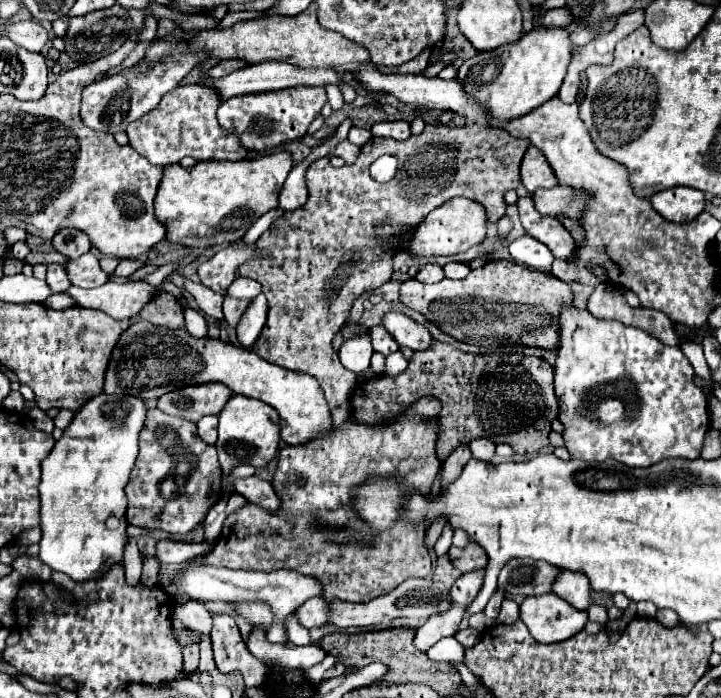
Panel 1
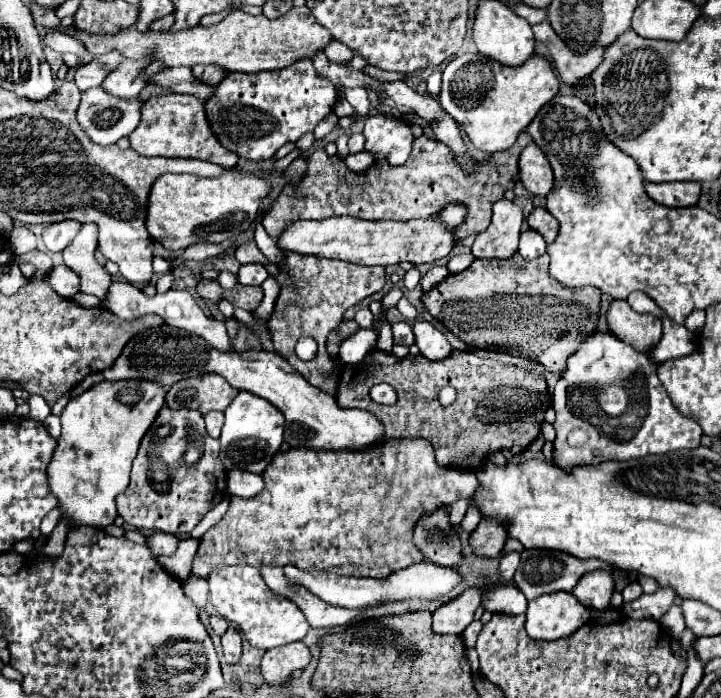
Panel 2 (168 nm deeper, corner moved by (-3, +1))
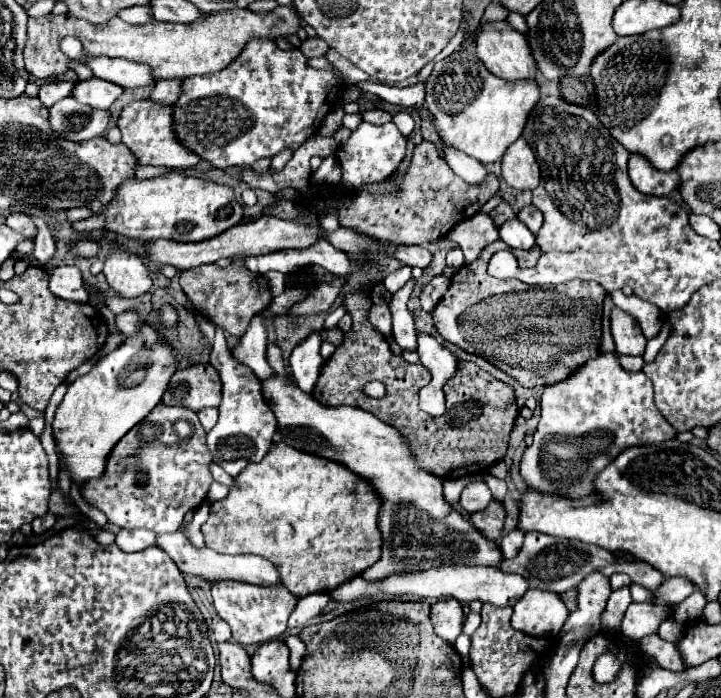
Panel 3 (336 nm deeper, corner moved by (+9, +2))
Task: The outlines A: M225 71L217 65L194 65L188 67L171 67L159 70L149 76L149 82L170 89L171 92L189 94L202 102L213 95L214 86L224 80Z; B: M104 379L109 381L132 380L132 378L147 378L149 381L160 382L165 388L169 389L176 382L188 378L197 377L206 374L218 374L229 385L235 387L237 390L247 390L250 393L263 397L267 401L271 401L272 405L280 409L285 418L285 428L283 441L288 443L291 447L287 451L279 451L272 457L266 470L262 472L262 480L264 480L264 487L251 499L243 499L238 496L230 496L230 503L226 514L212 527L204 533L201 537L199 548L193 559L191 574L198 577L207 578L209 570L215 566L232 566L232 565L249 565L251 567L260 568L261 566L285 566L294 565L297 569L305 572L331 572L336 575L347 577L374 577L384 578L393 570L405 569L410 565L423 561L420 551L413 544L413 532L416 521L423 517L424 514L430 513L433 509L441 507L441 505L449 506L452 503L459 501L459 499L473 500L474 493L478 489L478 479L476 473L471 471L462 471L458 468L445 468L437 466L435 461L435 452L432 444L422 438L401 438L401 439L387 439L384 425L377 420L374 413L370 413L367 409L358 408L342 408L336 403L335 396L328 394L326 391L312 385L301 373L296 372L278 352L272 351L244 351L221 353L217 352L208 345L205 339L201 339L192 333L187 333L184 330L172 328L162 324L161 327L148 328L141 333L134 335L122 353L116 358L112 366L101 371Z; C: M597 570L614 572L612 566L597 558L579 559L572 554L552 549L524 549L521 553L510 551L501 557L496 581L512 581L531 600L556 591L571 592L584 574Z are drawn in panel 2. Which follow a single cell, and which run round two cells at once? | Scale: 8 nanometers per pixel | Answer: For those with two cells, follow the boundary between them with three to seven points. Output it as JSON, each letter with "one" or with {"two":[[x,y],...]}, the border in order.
{"A":{"two":[[191,68],[192,74],[197,79],[203,84],[213,87]]},"B":{"two":[[387,439],[367,448],[354,450],[346,448],[338,450],[304,447],[291,448]]},"C":{"two":[[521,553],[518,566],[513,572],[512,580]]}}

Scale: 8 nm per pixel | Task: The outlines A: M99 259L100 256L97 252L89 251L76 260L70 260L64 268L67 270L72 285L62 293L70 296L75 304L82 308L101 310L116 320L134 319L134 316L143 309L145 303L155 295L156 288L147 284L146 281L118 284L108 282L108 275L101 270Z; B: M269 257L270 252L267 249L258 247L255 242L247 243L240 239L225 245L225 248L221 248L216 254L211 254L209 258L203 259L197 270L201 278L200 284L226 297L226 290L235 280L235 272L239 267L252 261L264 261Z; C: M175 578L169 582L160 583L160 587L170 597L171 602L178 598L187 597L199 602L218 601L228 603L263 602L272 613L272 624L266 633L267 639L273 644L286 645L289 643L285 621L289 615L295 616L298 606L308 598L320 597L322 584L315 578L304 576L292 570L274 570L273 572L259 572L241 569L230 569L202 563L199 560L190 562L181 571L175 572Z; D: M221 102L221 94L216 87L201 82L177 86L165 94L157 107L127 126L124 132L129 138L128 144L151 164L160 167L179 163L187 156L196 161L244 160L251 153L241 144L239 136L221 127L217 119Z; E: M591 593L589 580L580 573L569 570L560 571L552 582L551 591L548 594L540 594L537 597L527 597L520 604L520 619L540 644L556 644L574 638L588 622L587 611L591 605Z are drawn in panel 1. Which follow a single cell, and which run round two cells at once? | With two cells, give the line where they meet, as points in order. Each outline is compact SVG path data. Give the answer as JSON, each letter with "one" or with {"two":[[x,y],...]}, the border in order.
{"A":{"two":[[107,281],[101,285],[89,288],[72,285]]},"B":"one","C":"one","D":"one","E":{"two":[[549,591],[567,601],[585,611]]}}

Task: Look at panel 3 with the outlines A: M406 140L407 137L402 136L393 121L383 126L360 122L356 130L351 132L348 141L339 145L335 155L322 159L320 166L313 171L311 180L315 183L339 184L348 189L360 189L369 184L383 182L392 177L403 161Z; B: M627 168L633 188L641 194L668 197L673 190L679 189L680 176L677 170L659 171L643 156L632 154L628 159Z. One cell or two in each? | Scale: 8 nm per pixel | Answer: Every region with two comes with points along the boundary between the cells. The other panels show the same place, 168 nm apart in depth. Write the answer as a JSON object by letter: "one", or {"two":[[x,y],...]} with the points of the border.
{"A":{"two":[[335,155],[340,169],[339,183]]},"B":"one"}

